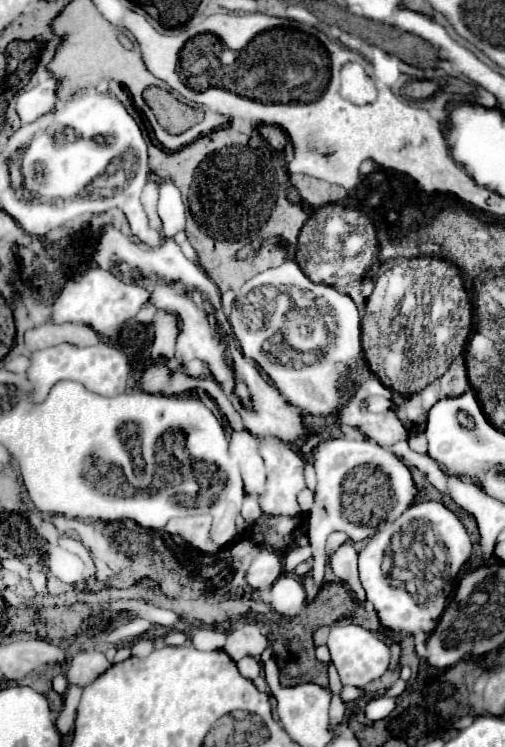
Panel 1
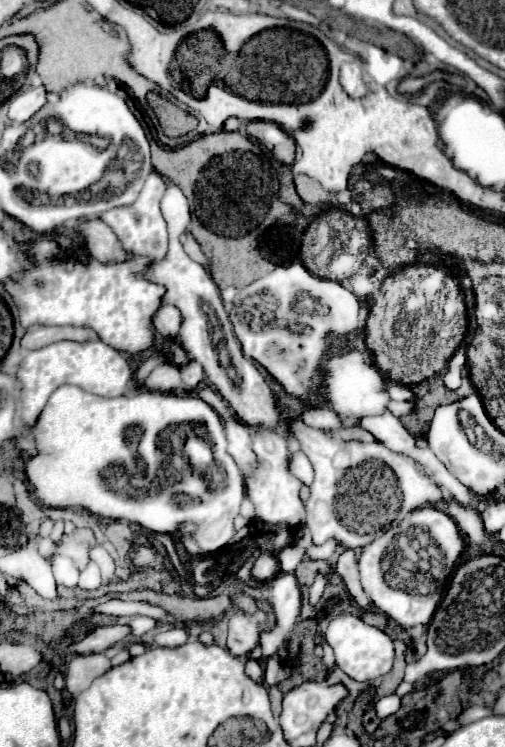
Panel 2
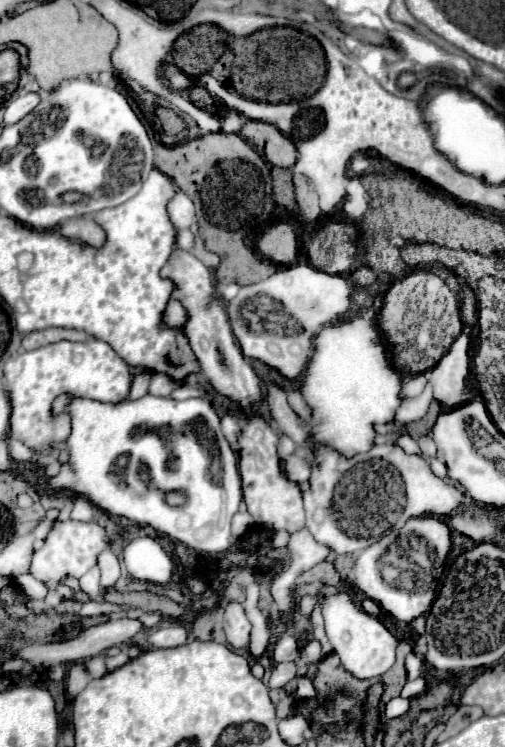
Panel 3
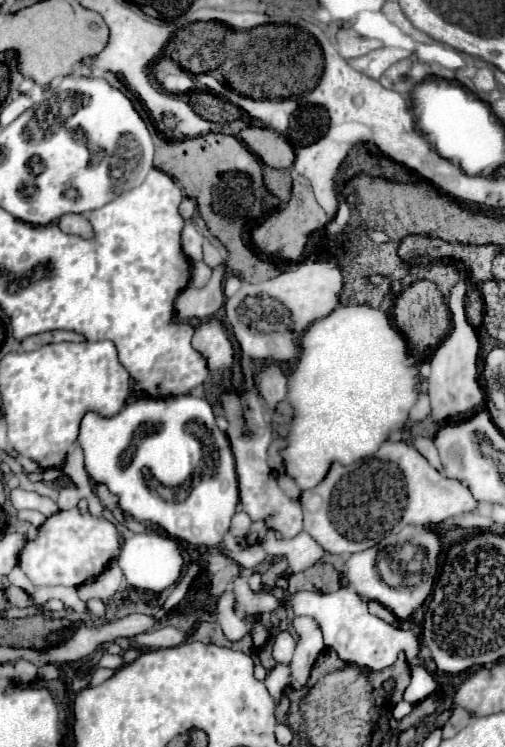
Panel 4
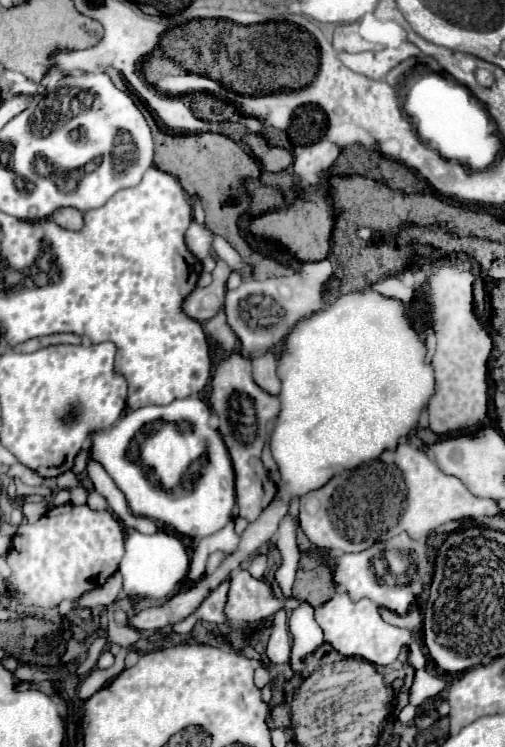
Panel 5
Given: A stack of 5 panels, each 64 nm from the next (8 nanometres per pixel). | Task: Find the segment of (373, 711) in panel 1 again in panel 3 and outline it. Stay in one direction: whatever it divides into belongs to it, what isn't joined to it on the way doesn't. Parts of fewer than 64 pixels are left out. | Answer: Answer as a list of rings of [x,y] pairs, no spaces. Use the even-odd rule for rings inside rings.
[[[394,698],[394,700],[390,700],[390,702],[386,704],[384,714],[386,714],[386,718],[398,718],[398,716],[404,716],[408,710],[410,710],[410,702],[408,702],[408,700],[404,700],[404,698]]]

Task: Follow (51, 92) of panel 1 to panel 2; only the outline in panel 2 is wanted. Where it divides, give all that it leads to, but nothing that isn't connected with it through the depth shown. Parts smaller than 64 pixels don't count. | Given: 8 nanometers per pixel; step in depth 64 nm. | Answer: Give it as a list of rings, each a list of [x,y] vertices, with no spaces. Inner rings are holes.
[[[36,86],[24,92],[18,92],[12,102],[10,102],[10,110],[8,110],[8,118],[12,122],[26,122],[32,118],[34,112],[38,112],[42,106],[46,104],[46,90],[44,86]]]

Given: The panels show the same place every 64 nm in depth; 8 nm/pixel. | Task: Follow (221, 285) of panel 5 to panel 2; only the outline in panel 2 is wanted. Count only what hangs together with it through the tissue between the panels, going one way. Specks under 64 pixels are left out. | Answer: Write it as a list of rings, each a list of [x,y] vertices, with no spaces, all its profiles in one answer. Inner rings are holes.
[[[166,304],[158,310],[158,314],[154,316],[154,328],[158,330],[158,334],[162,338],[176,338],[178,330],[182,324],[182,314],[176,306]]]

